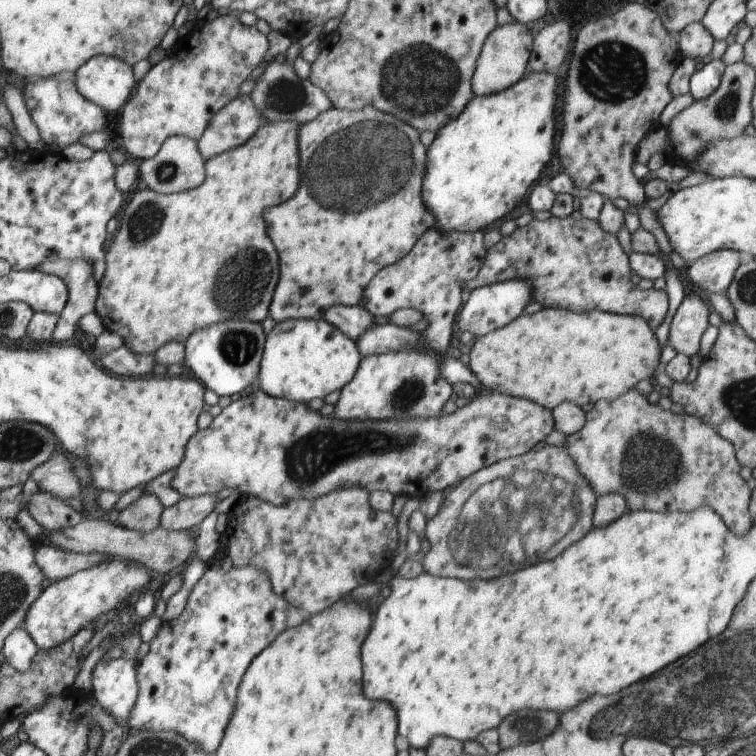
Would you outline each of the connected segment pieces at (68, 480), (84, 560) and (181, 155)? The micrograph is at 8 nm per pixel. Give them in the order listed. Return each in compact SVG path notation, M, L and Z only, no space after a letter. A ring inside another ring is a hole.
M60 452L54 453L44 464L34 469L31 477L40 490L64 501L80 496L80 483L72 469L72 463Z
M39 544L36 564L48 580L60 580L82 569L101 563L108 556L98 553L73 553Z
M184 135L169 136L152 158L139 162L139 176L148 188L160 194L171 195L189 191L204 182L205 160L198 150L197 141Z

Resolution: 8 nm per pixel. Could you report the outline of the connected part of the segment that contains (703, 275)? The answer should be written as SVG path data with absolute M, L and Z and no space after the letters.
M720 249L693 261L688 278L704 292L724 293L744 255L734 249Z

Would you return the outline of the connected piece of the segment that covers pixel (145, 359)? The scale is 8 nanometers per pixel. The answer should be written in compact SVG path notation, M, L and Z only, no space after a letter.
M124 344L104 353L97 362L118 376L144 376L148 372L153 374L152 367L156 364L153 355L130 352Z

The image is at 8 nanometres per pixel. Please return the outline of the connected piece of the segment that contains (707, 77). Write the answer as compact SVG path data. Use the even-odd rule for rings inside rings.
M713 59L700 70L695 70L689 80L689 92L694 101L708 98L720 84L725 72L725 62L722 59Z

